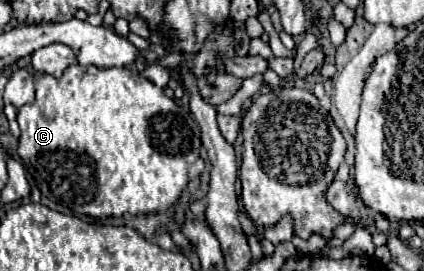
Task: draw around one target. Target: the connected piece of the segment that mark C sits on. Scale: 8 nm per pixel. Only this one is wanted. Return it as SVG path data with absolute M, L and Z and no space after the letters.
M71 64L61 78L55 78L55 76L49 76L49 74L41 74L35 80L35 90L37 90L35 102L25 104L17 112L17 122L21 129L18 155L23 160L23 164L27 166L29 174L35 178L35 182L37 182L37 186L39 186L43 196L47 196L51 202L57 202L57 204L69 208L73 214L91 216L91 218L107 218L107 216L123 216L123 214L137 216L137 214L143 214L143 212L155 214L155 212L165 212L171 204L177 202L177 198L181 196L183 188L187 186L187 168L189 168L191 162L195 162L199 158L201 140L199 140L197 126L195 126L195 130L191 130L191 120L189 118L185 120L183 110L177 106L175 100L167 98L161 88L157 88L153 82L149 82L145 76L141 76L133 68L99 70L97 66Z

